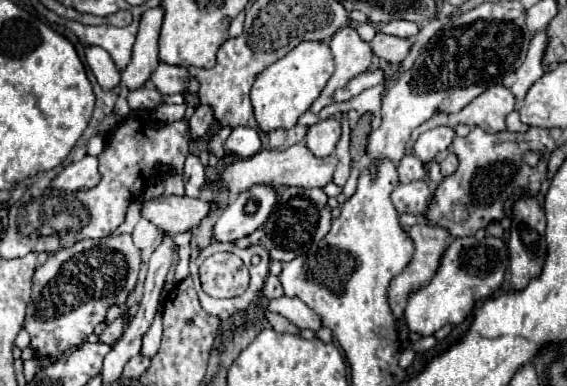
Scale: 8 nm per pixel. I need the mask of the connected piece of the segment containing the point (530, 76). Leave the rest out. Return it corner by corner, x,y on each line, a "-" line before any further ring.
543,30
533,36
529,50
527,50
527,58
521,64
521,68
517,70
517,82
511,86
511,90
519,102
523,102
527,90
545,74
545,70
543,70
545,48
547,48
547,32

